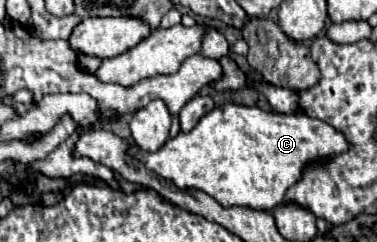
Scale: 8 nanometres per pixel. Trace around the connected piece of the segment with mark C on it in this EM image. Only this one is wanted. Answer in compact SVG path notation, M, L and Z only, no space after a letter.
M230 102L204 114L190 132L168 138L160 150L148 152L130 142L128 154L182 190L202 190L224 206L270 210L284 200L288 186L298 180L308 162L330 158L346 148L344 136L318 118L298 112L264 112L256 106L248 108Z

